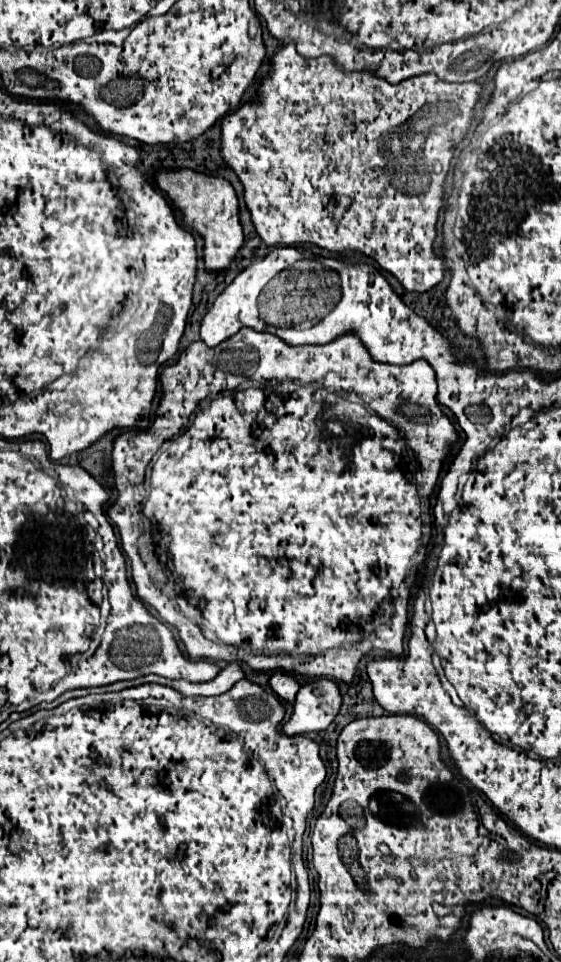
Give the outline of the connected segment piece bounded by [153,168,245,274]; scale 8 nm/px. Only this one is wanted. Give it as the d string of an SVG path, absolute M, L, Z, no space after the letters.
M159 168L153 174L153 180L157 188L163 190L169 200L181 210L185 226L189 226L203 238L203 264L207 272L219 274L227 270L245 242L243 226L239 220L239 200L235 196L233 186L223 176L211 176L189 168Z

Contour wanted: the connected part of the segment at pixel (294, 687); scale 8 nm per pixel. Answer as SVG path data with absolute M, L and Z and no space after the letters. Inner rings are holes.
M275 672L269 680L269 688L283 700L283 702L293 702L295 694L299 690L299 682L285 672Z

